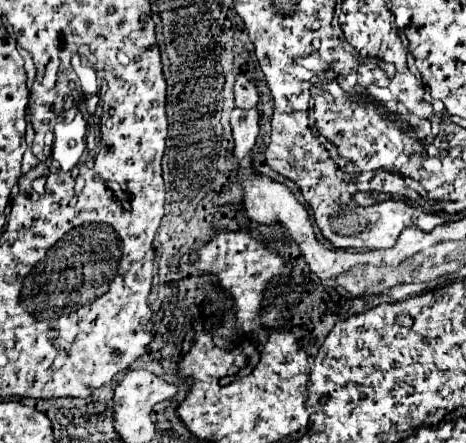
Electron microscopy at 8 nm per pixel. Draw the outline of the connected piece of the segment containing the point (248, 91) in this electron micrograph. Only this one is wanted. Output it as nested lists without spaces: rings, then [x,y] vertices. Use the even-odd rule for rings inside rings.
[[[238,82],[234,86],[234,96],[236,96],[236,106],[238,108],[254,108],[258,102],[258,92],[256,86],[250,82]]]

